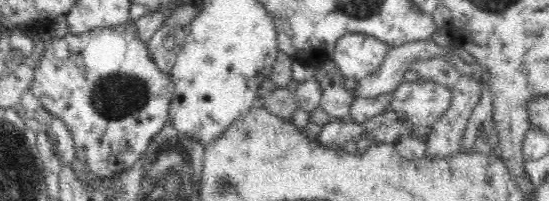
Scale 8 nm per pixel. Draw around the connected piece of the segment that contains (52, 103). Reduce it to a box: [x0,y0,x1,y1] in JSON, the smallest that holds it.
[30,20,173,178]

